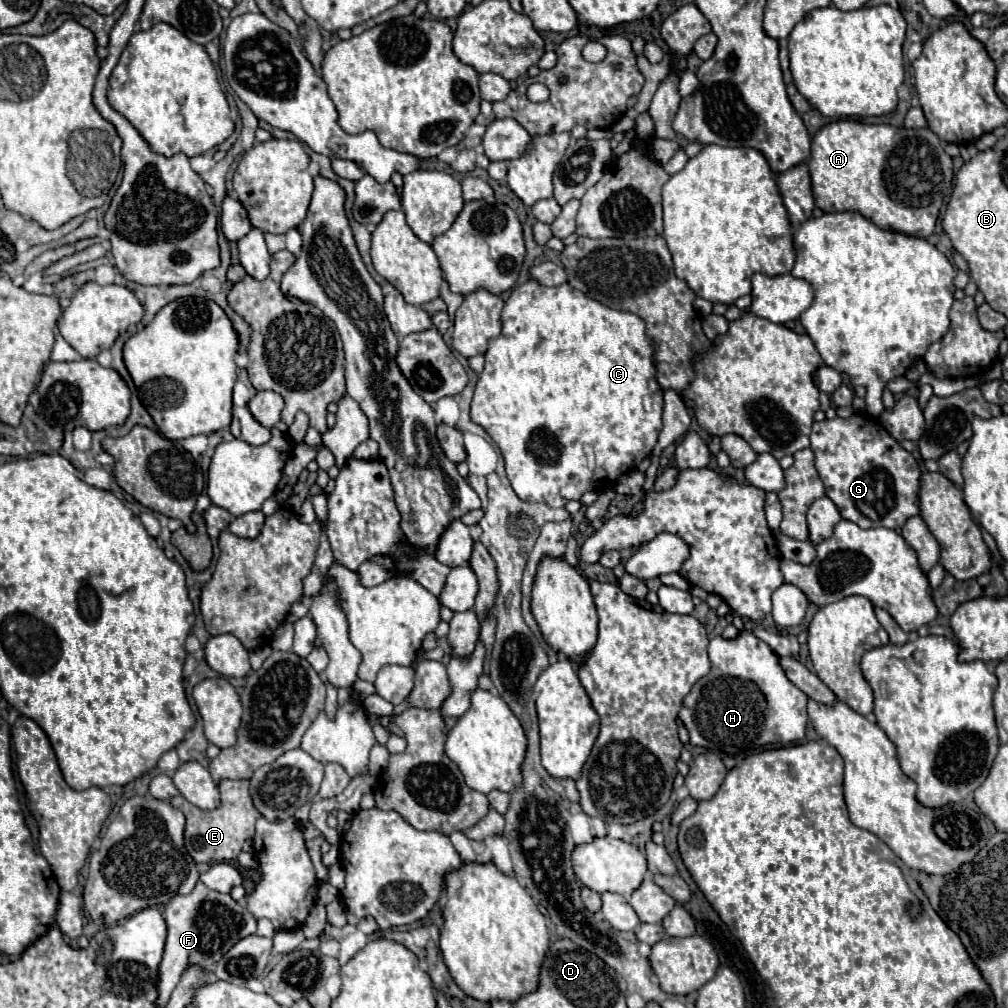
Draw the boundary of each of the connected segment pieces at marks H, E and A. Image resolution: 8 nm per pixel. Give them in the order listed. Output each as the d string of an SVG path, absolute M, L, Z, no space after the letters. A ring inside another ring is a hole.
M740 631L734 639L714 637L708 645L712 673L702 677L684 697L678 717L684 721L690 743L714 747L710 751L738 755L768 743L792 743L804 739L808 723L808 695L784 673L780 657L752 631Z
M220 781L220 797L222 803L214 811L204 811L192 803L188 803L184 797L174 797L170 803L172 807L180 809L186 817L186 849L192 855L196 863L214 863L214 861L232 861L242 851L242 845L246 839L254 837L254 823L260 817L258 809L252 803L252 797L248 793L248 781Z
M834 121L824 125L812 139L812 157L808 161L810 175L812 175L812 191L814 191L814 201L816 207L820 207L824 213L834 213L834 211L858 211L872 223L876 223L882 229L888 231L898 231L904 235L914 235L914 237L930 237L936 227L936 219L942 207L942 195L946 195L952 187L952 157L944 151L942 141L930 131L930 129L906 129L906 127L894 127L894 125L866 125L860 121Z

